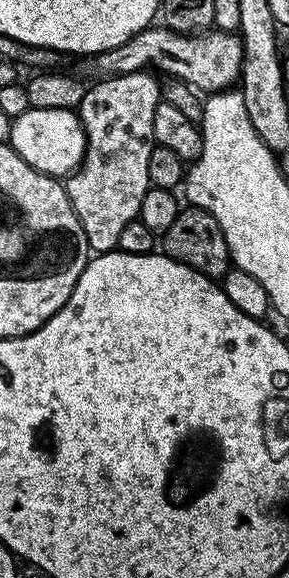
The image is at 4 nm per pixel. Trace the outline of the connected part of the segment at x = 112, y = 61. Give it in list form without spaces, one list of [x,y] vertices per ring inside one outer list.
[[[165,26],[154,27],[143,27],[141,32],[119,42],[115,48],[104,48],[83,55],[76,69],[77,75],[83,81],[97,82],[109,76],[123,76],[151,68],[159,73],[167,72],[167,77],[181,80],[202,94],[230,90],[239,83],[242,74],[242,41],[235,33],[207,30],[182,35]]]

